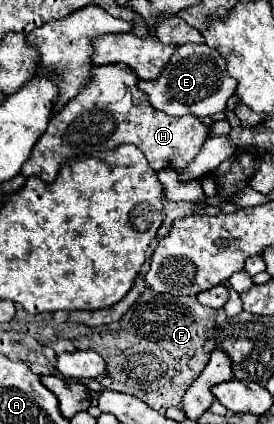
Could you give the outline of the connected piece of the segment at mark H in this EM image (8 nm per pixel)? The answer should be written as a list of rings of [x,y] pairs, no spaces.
[[[125,64],[95,66],[91,84],[53,116],[47,132],[39,138],[29,160],[23,164],[21,174],[25,178],[41,176],[49,182],[57,176],[57,170],[65,158],[91,156],[119,144],[135,144],[155,172],[167,166],[173,170],[183,170],[201,150],[209,128],[195,116],[175,118],[153,110],[147,96],[137,88],[137,82],[137,74]]]

